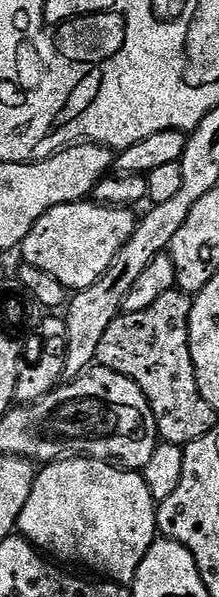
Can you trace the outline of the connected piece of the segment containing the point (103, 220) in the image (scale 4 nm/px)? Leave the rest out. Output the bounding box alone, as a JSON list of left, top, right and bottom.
[21,200,136,292]

